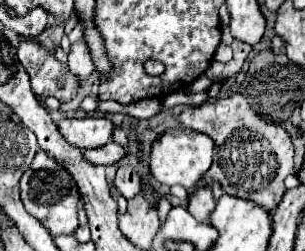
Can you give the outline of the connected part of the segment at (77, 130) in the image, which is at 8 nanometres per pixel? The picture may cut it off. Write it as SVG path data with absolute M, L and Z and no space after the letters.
M63 118L57 128L71 146L87 150L107 144L115 126L109 118Z

